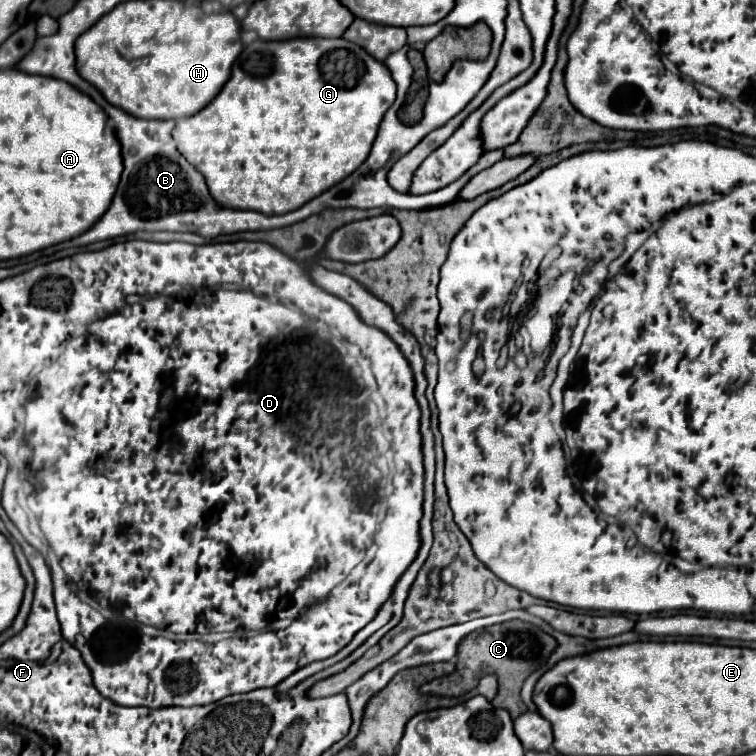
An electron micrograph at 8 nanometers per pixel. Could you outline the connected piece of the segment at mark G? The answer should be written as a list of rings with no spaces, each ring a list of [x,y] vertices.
[[[291,38],[291,40],[279,40],[279,42],[255,40],[249,46],[245,46],[241,56],[235,60],[231,78],[227,80],[223,90],[195,116],[177,120],[173,128],[173,138],[177,142],[177,150],[185,158],[189,158],[189,164],[193,164],[205,176],[205,182],[213,198],[221,206],[237,208],[237,210],[255,210],[261,214],[285,214],[285,212],[301,208],[311,198],[339,184],[343,178],[347,178],[351,172],[355,172],[365,162],[365,158],[369,156],[371,144],[377,136],[379,122],[383,120],[385,112],[391,108],[395,100],[395,90],[397,88],[395,88],[389,68],[385,68],[383,62],[377,62],[373,56],[369,56],[361,46],[347,42],[345,38]]]

